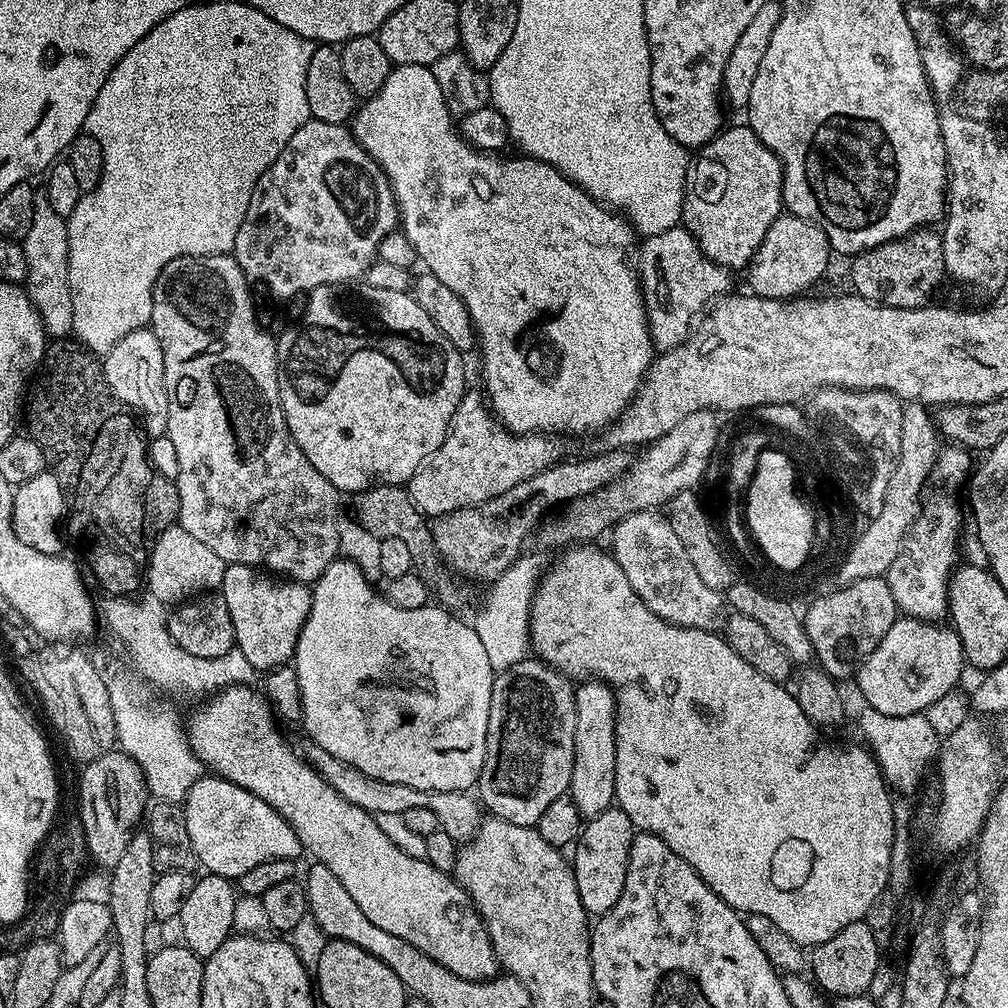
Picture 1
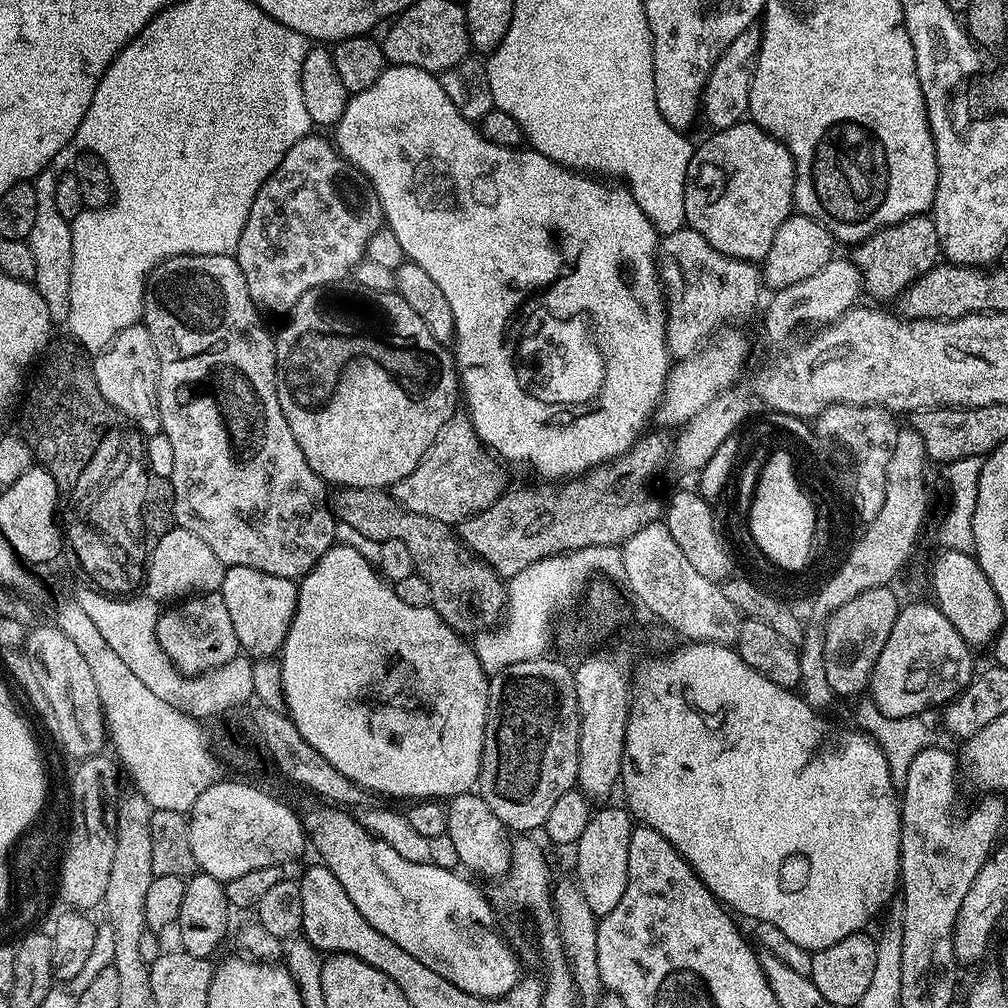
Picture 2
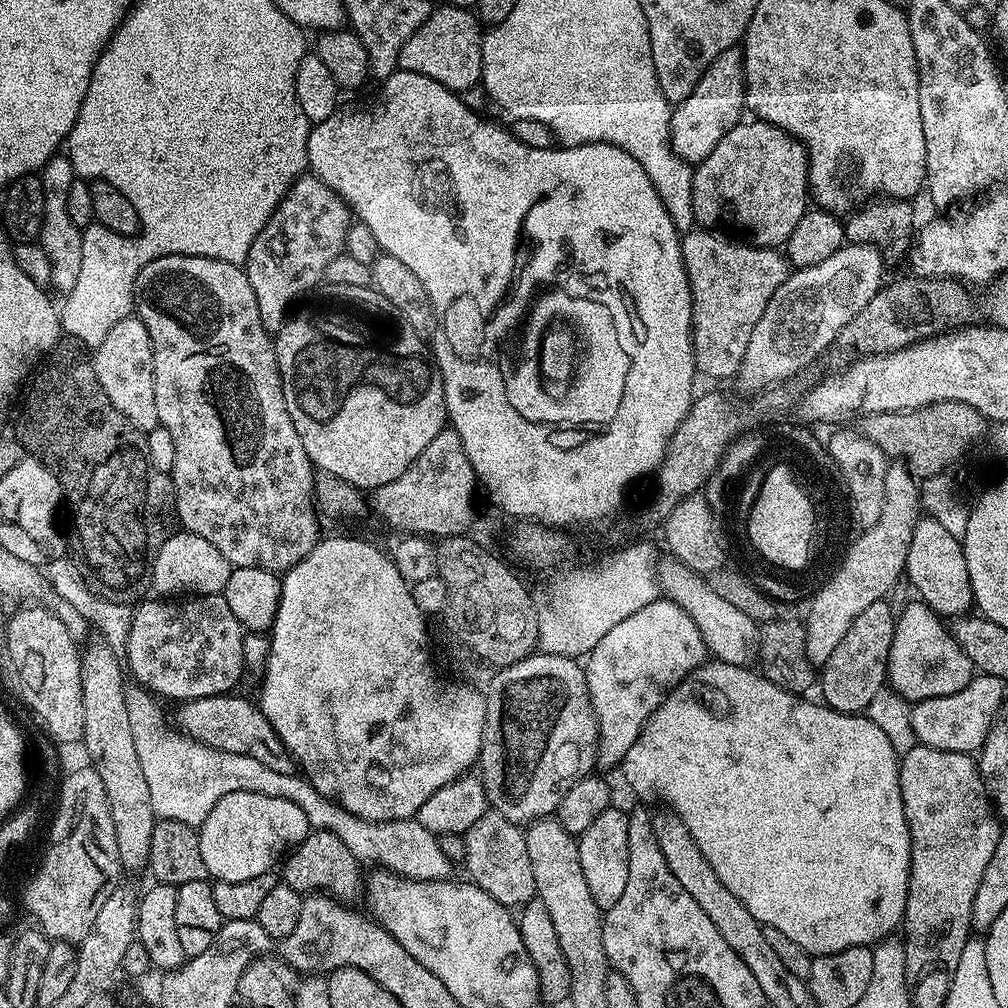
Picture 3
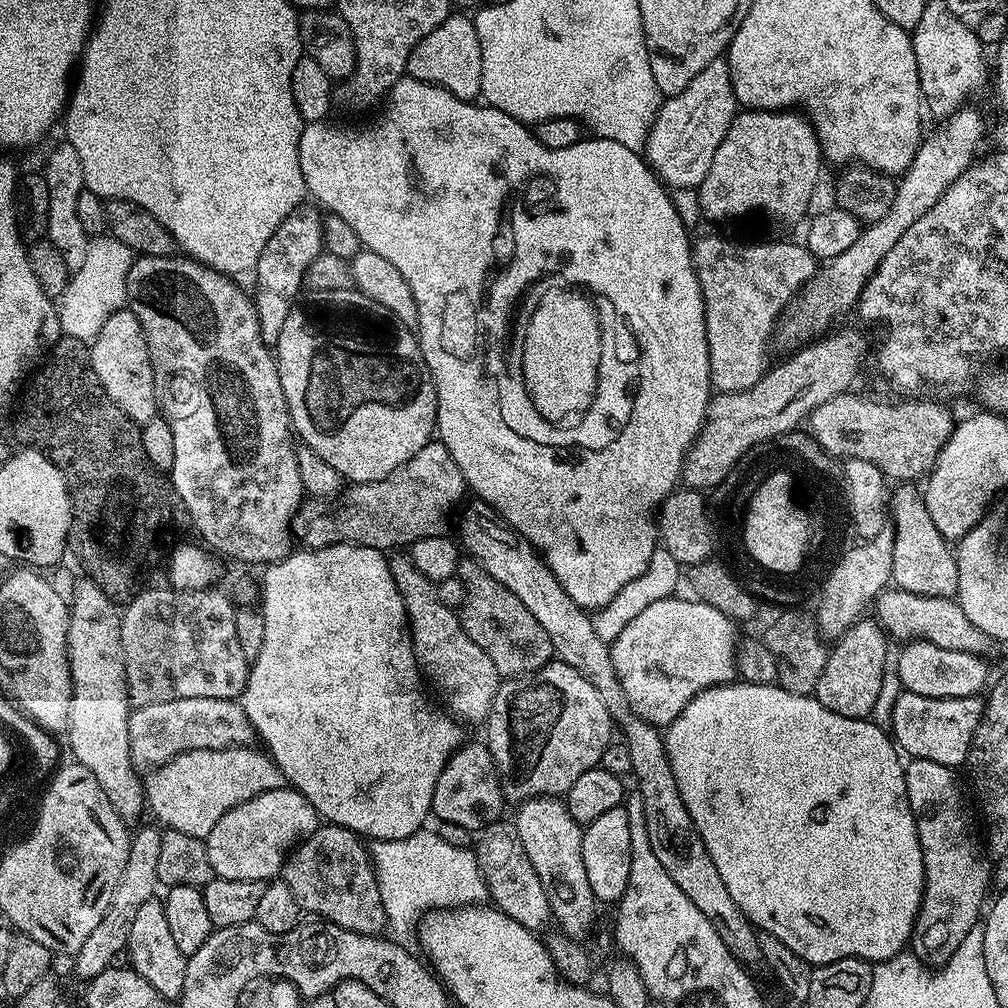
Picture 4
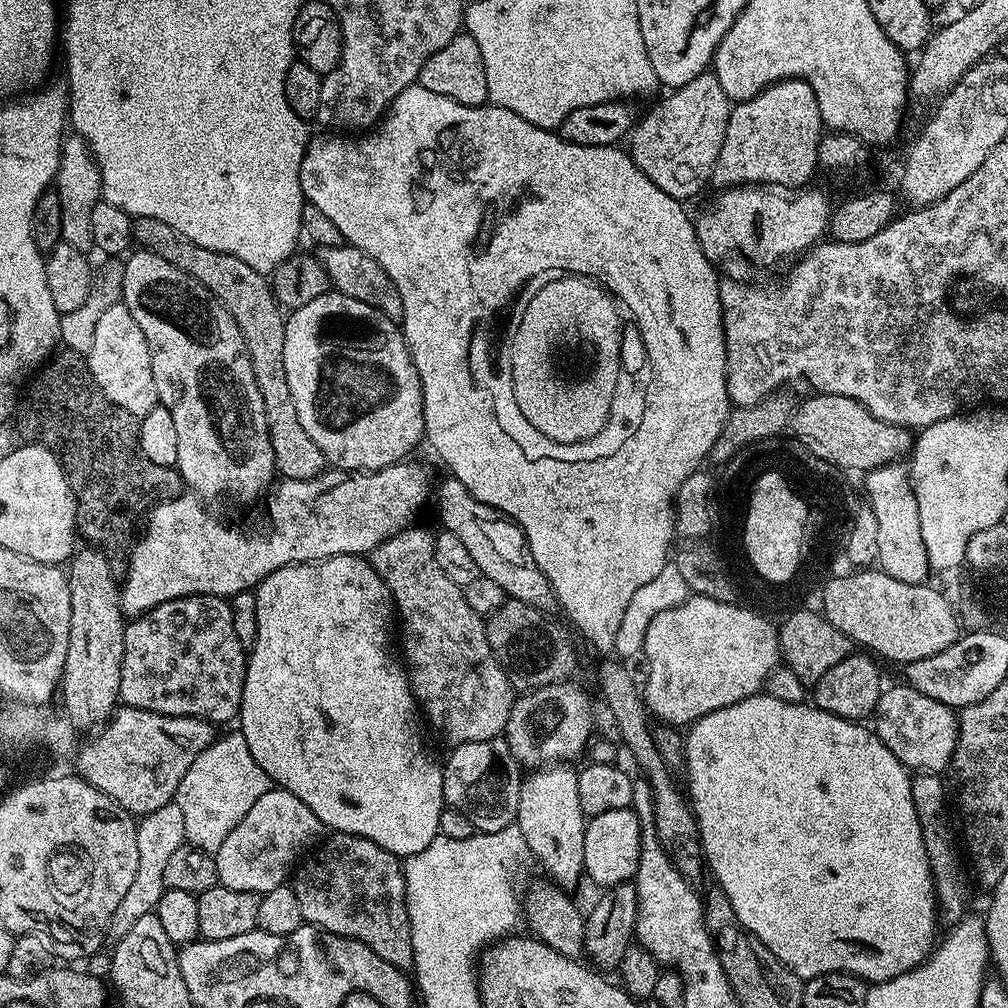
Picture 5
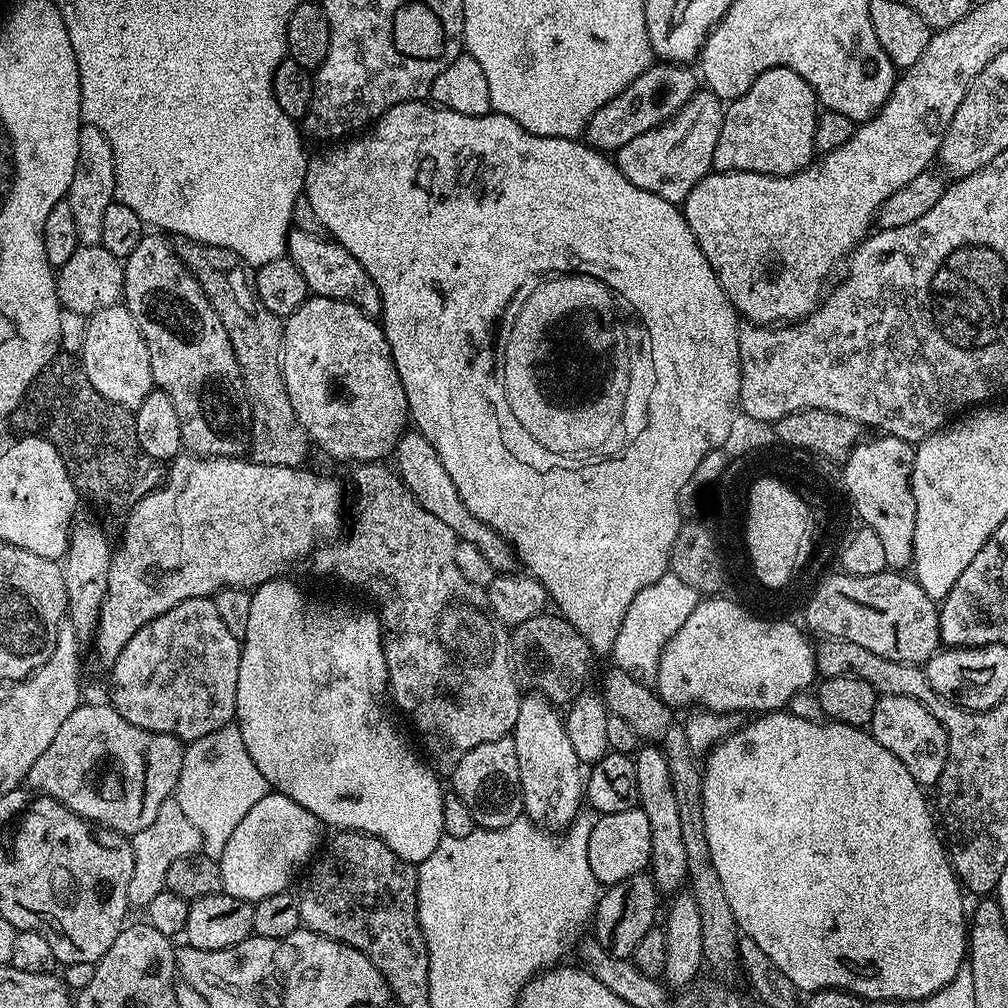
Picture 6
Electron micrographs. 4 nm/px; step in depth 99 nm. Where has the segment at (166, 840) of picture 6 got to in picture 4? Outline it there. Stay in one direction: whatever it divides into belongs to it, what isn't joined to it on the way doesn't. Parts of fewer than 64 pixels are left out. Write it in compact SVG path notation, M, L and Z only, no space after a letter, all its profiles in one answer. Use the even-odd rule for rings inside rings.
M159 827L156 828L140 828L137 832L135 829L126 870L115 887L111 889L108 907L102 914L102 922L94 926L94 931L90 934L90 938L86 938L82 950L75 953L76 972L81 976L81 981L87 982L93 980L98 974L102 974L102 970L109 968L113 955L118 950L127 948L131 927L134 923L134 914L144 902L157 895L156 875L158 874L158 850L162 832Z

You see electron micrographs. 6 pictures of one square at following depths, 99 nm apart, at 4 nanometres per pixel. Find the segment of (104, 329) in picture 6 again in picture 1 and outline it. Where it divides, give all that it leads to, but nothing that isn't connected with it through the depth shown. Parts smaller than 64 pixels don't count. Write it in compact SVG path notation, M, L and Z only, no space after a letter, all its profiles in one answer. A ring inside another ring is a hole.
M145 326L126 334L126 338L117 342L109 352L103 353L102 371L113 397L121 405L138 414L143 431L149 437L163 436L167 433L168 391L164 385L162 346L151 327Z

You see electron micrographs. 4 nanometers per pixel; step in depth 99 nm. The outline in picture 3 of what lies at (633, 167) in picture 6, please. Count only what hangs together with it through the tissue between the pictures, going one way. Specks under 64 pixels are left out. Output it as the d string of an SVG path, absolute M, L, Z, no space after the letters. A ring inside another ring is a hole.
M739 47L726 50L714 58L714 62L702 74L698 86L680 104L672 108L672 125L668 138L672 145L672 154L689 166L695 166L726 138L734 125L741 123L745 115L744 102L744 53Z

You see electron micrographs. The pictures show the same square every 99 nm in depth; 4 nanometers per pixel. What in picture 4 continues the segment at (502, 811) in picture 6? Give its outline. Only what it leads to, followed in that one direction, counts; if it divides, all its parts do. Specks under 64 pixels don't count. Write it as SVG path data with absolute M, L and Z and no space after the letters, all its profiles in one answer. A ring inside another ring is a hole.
M487 743L467 744L457 748L446 762L434 786L431 815L446 824L480 830L499 817L496 815L502 805L500 778L496 774L496 763L492 761Z

